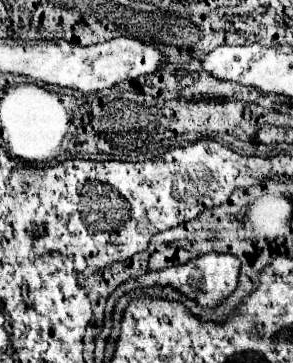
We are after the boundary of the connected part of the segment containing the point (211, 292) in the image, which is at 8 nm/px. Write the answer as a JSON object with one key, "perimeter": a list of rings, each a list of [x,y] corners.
{"perimeter":[[[204,254],[204,256],[198,256],[198,258],[192,258],[188,264],[184,266],[174,266],[174,268],[168,268],[168,270],[162,270],[162,272],[148,272],[144,274],[142,278],[138,280],[130,280],[126,284],[122,284],[108,300],[108,306],[106,306],[106,322],[104,326],[108,326],[112,330],[112,310],[116,306],[116,300],[124,294],[130,294],[138,288],[150,288],[150,286],[172,286],[176,288],[178,292],[182,292],[186,298],[190,300],[196,300],[200,306],[204,308],[216,308],[220,306],[238,286],[238,276],[240,276],[240,260],[232,254]]]}

